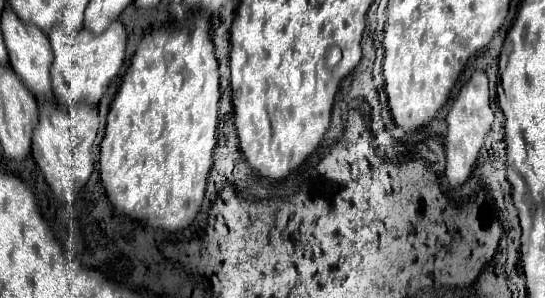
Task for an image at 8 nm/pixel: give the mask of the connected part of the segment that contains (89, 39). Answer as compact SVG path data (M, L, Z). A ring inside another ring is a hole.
M113 20L101 34L93 34L87 28L79 30L77 34L69 34L65 32L63 26L55 26L49 32L49 40L55 54L51 80L53 80L53 94L57 96L57 100L65 106L71 106L79 100L97 104L105 94L105 90L109 88L111 80L119 74L125 60L127 32L121 26L121 22Z

